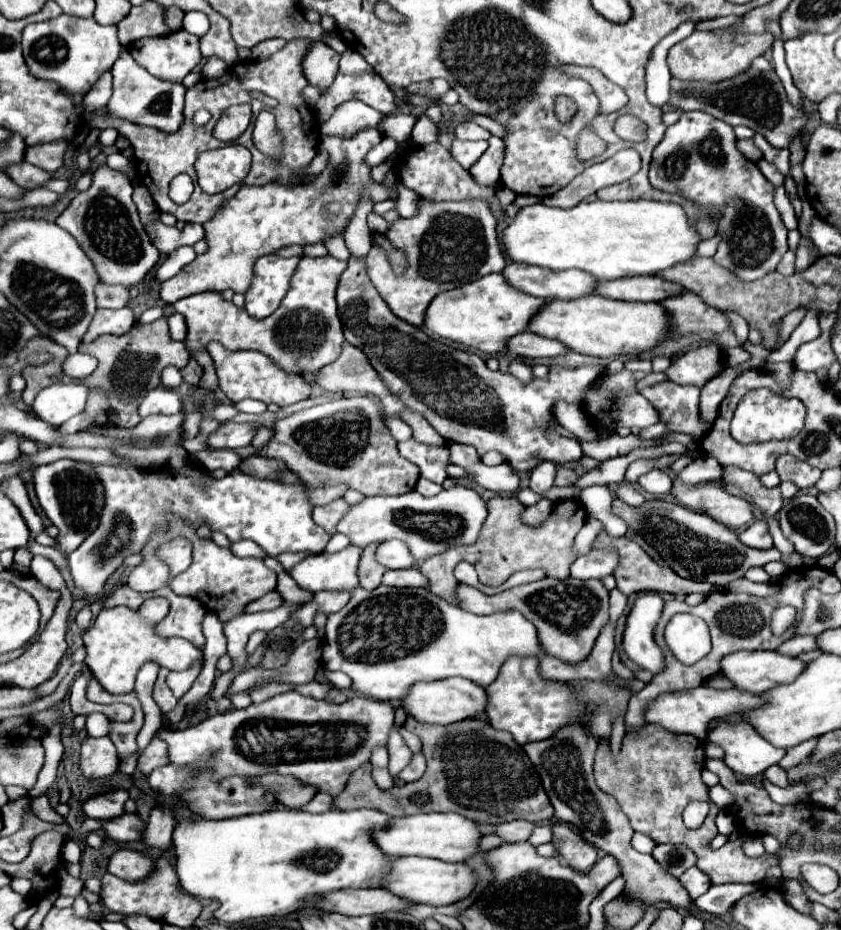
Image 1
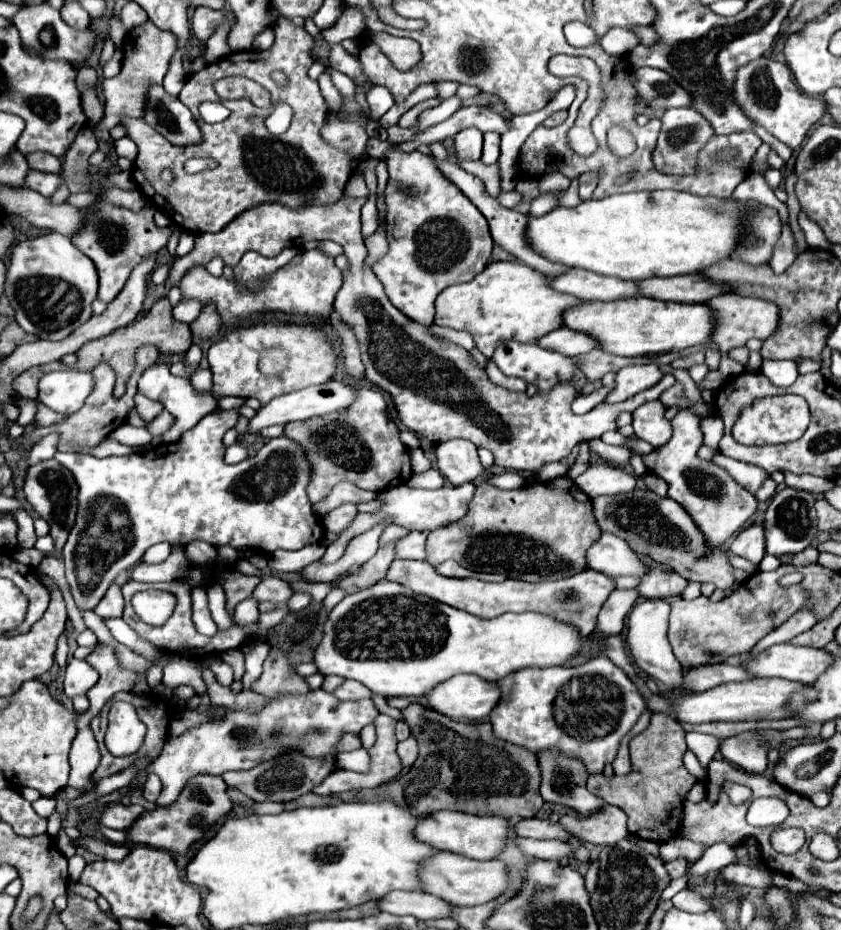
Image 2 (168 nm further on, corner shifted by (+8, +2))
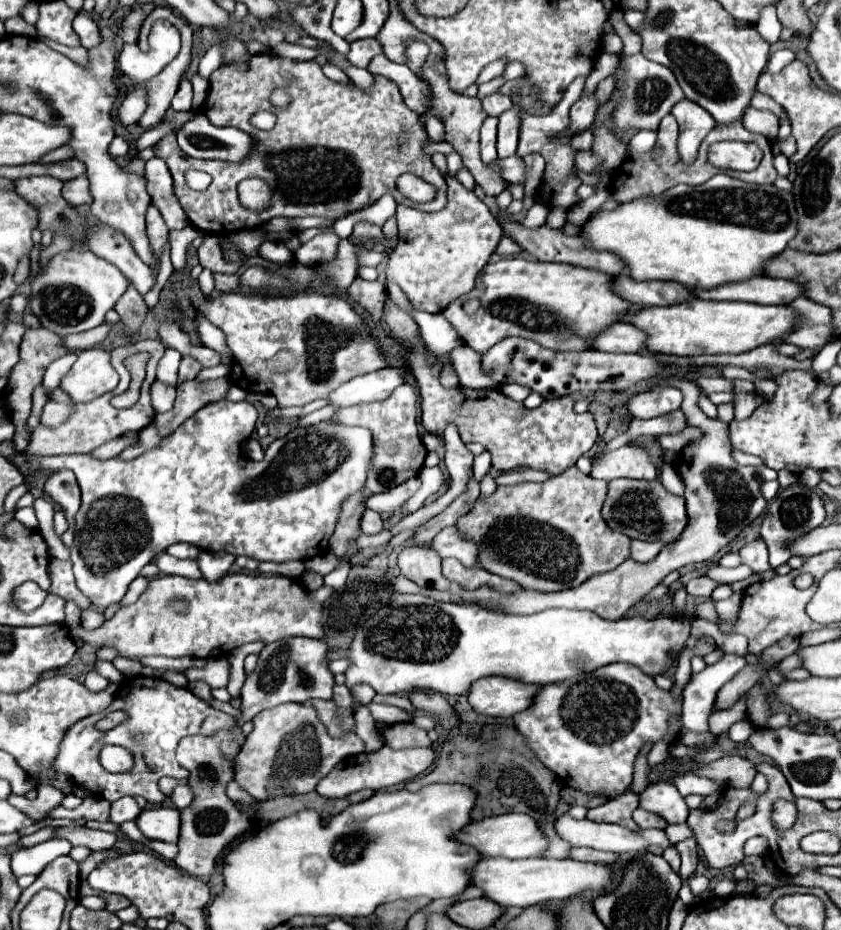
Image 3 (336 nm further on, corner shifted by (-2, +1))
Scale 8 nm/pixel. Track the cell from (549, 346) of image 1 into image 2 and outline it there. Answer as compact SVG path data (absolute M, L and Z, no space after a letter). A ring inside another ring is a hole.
M558 328L542 336L538 340L540 348L552 348L552 352L564 352L564 356L576 356L576 354L586 354L596 348L596 342L580 332L568 330L568 328Z

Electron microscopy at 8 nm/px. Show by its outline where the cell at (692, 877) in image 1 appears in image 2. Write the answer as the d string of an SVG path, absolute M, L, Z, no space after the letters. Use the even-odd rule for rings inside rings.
M682 858L672 860L672 862L666 862L666 870L668 870L668 874L672 878L680 878L680 876L684 876L688 872L688 862L682 860Z

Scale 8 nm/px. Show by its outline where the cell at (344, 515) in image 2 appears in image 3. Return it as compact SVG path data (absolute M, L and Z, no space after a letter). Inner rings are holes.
M366 509L364 517L362 517L362 521L360 521L360 527L362 527L362 531L364 531L366 535L376 535L376 533L384 531L384 521L382 521L382 517L380 517L376 511Z

